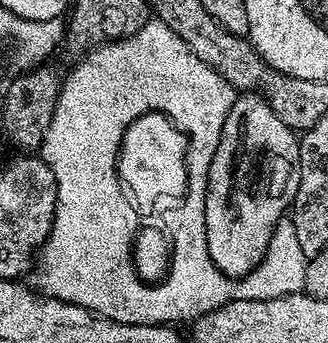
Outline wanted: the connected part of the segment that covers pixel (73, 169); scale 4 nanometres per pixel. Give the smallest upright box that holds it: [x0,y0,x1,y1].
[35,20,307,325]

